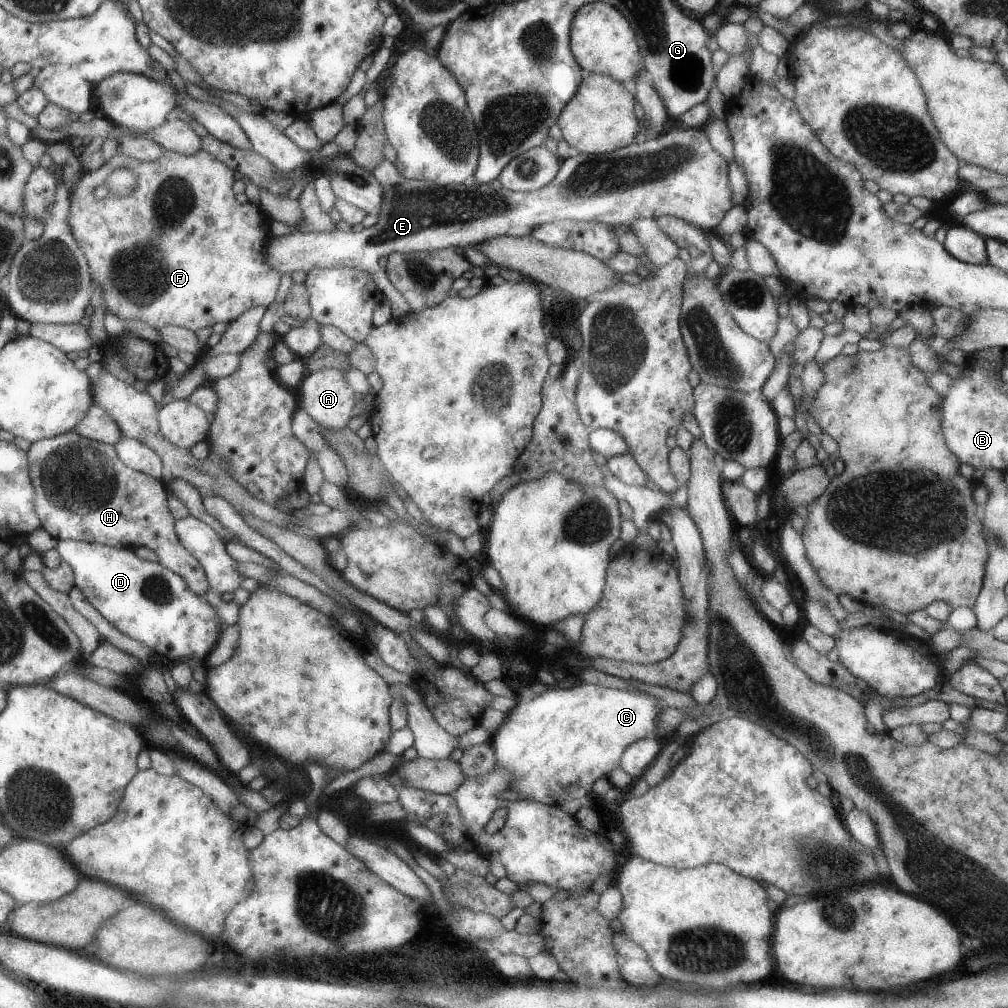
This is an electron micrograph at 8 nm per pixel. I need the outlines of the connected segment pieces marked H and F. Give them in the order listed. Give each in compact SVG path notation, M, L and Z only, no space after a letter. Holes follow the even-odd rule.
M65 432L52 438L43 438L31 443L26 452L28 476L33 486L33 510L39 518L40 527L57 541L71 540L99 543L109 547L147 547L155 552L159 563L179 578L183 578L187 590L197 594L201 602L205 600L205 592L209 587L199 562L195 560L177 540L173 530L174 518L167 508L167 489L159 479L136 472L121 463L117 458L113 445L93 442L87 438Z
M164 150L161 151L159 158L153 160L153 162L138 162L133 158L129 158L129 156L125 156L125 154L116 153L107 162L103 162L97 170L81 172L75 187L69 193L67 224L69 224L71 236L73 236L88 264L91 284L93 283L101 289L102 304L106 313L115 316L121 321L135 320L143 322L154 330L161 330L163 326L177 326L195 332L204 327L212 327L220 322L232 322L237 316L241 316L245 310L249 310L249 308L257 308L257 306L265 306L267 308L273 303L281 275L275 272L275 270L271 270L267 266L267 262L265 262L265 244L267 244L267 240L271 236L269 232L271 219L255 203L238 204L233 195L233 182L233 172L220 161L217 161L217 158L210 156L204 151L183 155L182 153ZM113 168L132 169L133 176L137 180L135 188L127 196L106 195L101 199L95 198L93 196L94 189L103 185L107 170Z

